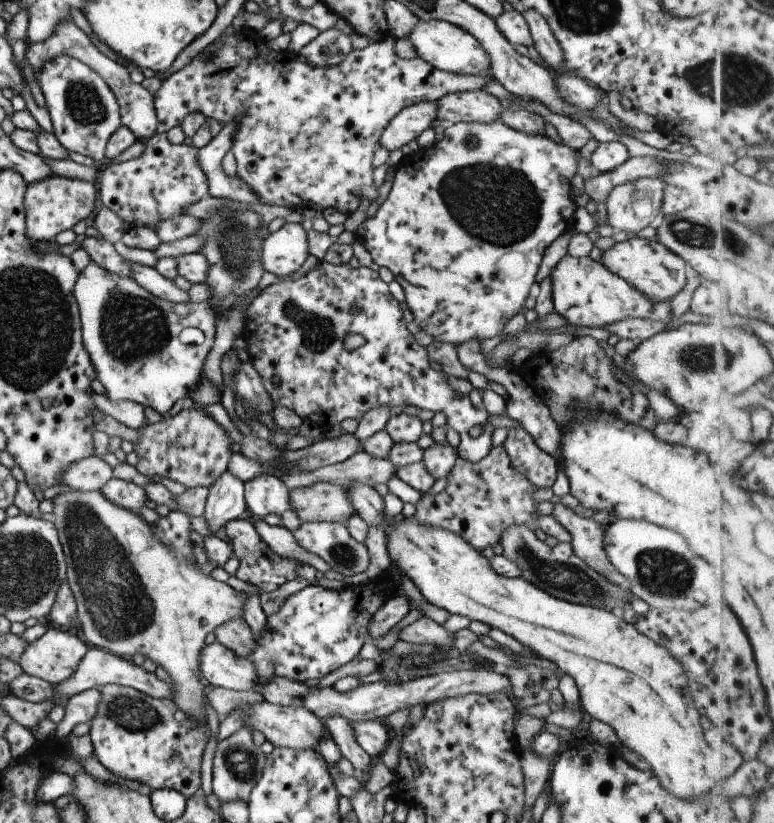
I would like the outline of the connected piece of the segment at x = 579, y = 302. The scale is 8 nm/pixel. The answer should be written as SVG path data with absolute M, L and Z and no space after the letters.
M567 254L553 268L552 296L554 311L568 319L569 326L605 328L626 318L666 320L671 318L670 302L652 302L622 277L612 274L601 261L590 257L574 258Z

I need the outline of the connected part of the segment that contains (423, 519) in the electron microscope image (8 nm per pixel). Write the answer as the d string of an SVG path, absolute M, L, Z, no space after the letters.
M503 444L493 446L480 462L470 462L459 456L447 478L448 485L442 492L422 495L420 502L415 504L416 513L412 517L424 526L438 526L462 536L476 550L482 551L488 546L498 549L502 532L520 524L519 506L535 505L531 496L538 488L512 468Z

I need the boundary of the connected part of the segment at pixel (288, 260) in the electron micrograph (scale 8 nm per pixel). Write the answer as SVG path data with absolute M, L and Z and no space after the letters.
M285 223L262 242L260 260L266 271L287 277L306 262L310 253L307 232L300 223Z

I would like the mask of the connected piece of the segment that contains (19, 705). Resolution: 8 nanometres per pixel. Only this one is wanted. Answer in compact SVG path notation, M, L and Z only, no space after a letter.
M9 694L2 696L2 706L7 708L13 721L30 729L38 726L38 722L42 722L44 718L48 717L54 704L50 701L33 703Z

